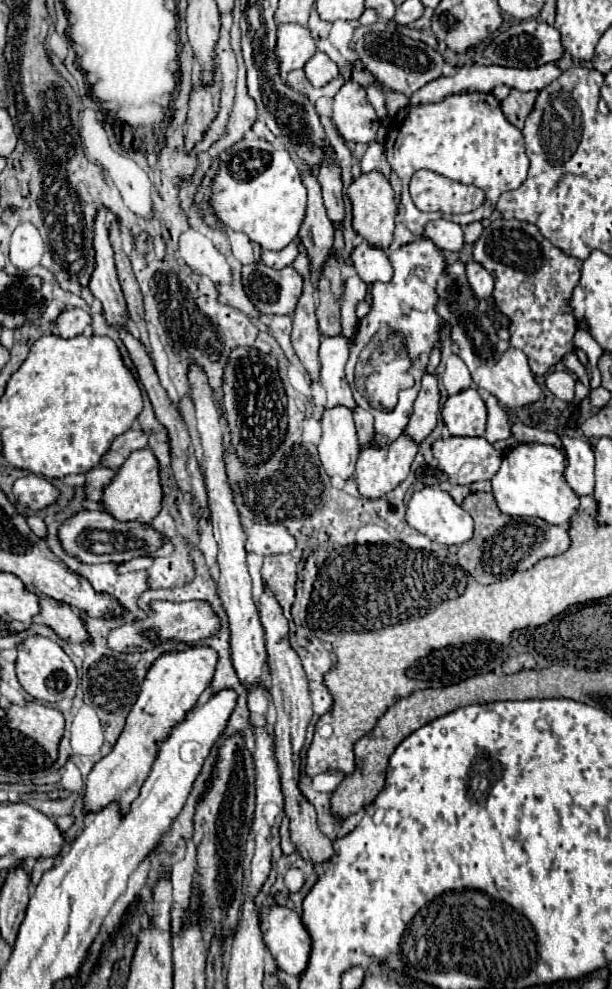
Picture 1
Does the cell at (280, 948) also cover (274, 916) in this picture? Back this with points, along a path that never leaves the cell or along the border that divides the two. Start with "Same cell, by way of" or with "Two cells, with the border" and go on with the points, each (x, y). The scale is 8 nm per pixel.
Same cell, by way of (281, 933)

